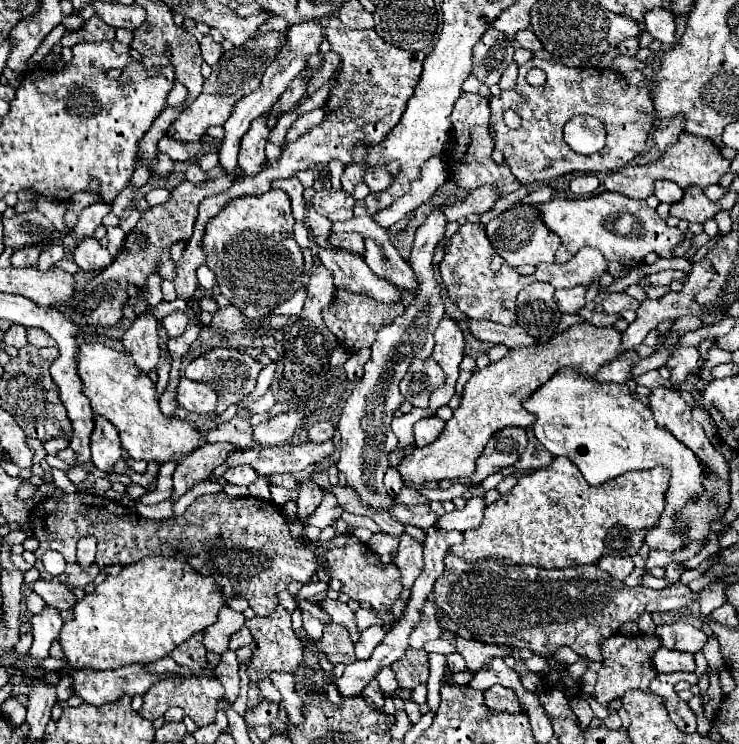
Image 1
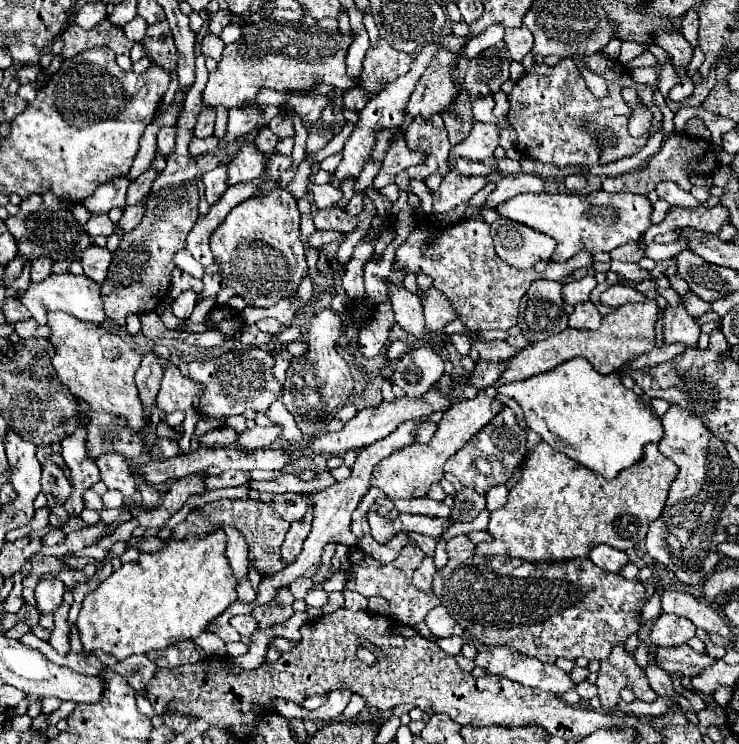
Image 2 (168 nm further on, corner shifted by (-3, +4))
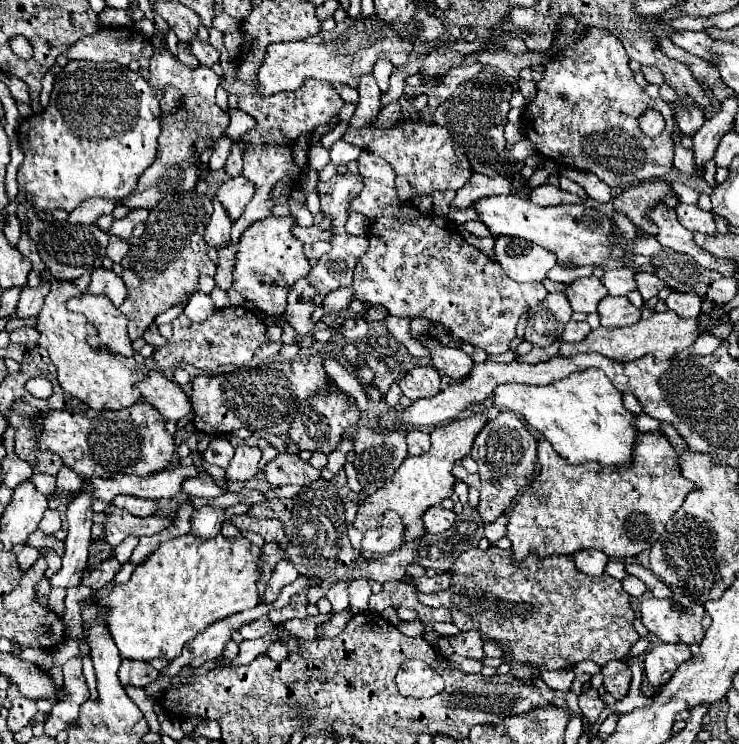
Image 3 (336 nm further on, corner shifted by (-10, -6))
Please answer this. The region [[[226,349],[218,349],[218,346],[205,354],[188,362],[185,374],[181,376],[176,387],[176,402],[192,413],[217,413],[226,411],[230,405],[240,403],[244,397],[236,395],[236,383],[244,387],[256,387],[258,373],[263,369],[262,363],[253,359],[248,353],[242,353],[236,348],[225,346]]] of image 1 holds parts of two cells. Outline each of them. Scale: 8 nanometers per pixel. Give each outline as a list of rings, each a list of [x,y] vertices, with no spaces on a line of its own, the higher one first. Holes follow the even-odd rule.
[[[215,346],[212,350],[188,362],[184,374],[187,379],[205,383],[216,392],[217,407],[215,413],[217,414],[221,414],[230,405],[236,405],[244,399],[244,397],[234,397],[236,395],[236,383],[244,385],[244,387],[256,387],[258,373],[263,369],[262,363],[253,359],[248,353],[242,353],[234,347],[225,346],[225,348],[218,349],[218,346]]]
[[[184,375],[176,387],[176,402],[192,413],[214,413],[217,407],[216,392],[205,383],[191,381]]]

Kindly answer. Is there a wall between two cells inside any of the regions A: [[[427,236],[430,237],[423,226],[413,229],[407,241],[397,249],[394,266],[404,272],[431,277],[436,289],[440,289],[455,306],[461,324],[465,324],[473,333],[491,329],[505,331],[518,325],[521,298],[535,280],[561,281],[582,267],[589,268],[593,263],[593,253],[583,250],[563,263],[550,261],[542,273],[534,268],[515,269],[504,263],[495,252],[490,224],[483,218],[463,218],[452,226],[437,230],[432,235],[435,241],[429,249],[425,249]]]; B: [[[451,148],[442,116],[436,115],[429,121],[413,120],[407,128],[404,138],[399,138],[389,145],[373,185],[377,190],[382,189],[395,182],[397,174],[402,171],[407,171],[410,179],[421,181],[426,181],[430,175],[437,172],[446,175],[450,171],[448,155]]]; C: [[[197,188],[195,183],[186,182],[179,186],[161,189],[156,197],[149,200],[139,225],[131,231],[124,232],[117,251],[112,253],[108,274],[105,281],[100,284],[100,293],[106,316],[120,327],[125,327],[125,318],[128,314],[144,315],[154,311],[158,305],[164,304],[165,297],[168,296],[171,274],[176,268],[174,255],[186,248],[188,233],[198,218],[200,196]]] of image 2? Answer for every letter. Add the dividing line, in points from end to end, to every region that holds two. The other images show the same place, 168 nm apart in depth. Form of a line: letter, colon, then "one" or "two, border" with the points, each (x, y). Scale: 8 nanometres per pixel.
A: one
B: two, border (404, 137), (405, 142), (412, 149), (419, 151), (423, 155), (420, 162), (405, 170)
C: one

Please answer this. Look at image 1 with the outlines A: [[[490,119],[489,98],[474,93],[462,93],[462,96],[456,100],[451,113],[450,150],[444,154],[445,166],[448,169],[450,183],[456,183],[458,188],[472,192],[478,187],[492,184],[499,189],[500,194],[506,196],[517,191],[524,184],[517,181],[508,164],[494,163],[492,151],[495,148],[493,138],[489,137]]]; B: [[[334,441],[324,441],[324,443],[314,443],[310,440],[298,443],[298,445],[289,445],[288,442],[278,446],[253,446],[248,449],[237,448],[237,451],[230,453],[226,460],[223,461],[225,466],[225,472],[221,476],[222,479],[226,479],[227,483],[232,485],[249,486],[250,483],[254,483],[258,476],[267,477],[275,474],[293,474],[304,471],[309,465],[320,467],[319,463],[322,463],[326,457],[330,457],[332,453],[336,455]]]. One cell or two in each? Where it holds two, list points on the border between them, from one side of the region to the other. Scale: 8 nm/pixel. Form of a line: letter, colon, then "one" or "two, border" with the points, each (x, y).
A: one
B: two, border (225, 468), (241, 464), (248, 465), (258, 475)

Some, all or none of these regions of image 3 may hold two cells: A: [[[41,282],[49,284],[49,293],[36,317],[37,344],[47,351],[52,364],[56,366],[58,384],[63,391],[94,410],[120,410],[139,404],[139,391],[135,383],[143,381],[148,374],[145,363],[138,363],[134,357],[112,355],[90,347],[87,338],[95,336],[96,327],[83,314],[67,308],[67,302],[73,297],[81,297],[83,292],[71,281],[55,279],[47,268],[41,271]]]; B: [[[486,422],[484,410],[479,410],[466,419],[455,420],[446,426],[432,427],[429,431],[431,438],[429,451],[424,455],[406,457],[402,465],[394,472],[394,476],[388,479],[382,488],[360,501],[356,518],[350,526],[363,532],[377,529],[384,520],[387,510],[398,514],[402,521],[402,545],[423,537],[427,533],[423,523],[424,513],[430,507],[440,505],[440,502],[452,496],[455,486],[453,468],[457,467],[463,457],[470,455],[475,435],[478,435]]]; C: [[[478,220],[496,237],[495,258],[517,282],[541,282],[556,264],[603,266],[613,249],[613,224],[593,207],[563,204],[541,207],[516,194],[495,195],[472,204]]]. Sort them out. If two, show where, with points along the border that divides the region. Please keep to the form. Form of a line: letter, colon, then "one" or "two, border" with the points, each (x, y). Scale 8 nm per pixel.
A: one
B: one
C: two, border (496, 237), (506, 235), (526, 238), (551, 251), (556, 256), (557, 263)

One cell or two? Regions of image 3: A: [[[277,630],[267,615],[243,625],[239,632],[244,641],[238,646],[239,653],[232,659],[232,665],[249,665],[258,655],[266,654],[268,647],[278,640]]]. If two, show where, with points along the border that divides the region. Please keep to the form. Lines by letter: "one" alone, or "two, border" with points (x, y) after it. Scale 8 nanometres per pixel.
A: two, border (276, 625), (260, 637), (244, 639)

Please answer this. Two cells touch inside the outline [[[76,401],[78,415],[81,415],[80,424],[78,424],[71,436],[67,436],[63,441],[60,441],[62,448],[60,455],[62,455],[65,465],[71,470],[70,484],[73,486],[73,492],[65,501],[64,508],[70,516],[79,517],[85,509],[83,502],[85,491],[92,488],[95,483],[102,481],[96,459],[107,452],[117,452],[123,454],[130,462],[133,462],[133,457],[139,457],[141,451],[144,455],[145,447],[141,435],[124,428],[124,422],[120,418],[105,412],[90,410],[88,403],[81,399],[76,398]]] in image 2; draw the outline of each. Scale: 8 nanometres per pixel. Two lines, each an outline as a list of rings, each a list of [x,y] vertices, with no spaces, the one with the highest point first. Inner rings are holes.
[[[76,398],[76,401],[78,415],[81,415],[80,424],[71,436],[67,436],[63,441],[60,441],[62,448],[60,455],[62,455],[65,465],[71,470],[70,484],[73,486],[73,492],[65,501],[64,508],[70,516],[79,517],[85,509],[83,502],[85,491],[102,479],[96,460],[89,457],[87,450],[88,416],[86,416],[86,412],[90,410],[90,406],[81,399]]]
[[[89,410],[88,416],[88,444],[89,457],[96,460],[107,452],[117,452],[133,462],[133,457],[145,453],[144,440],[140,434],[132,433],[124,428],[124,422],[117,416],[105,412]]]

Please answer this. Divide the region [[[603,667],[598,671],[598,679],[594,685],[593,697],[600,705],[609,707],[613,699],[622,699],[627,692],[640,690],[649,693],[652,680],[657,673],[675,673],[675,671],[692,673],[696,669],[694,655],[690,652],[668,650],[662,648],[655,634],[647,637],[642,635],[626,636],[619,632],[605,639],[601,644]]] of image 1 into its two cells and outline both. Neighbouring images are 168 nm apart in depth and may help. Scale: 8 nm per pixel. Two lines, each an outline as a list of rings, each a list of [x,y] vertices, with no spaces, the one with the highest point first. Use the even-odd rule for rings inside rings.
[[[619,632],[605,639],[601,644],[603,667],[598,671],[598,679],[594,685],[593,697],[600,705],[609,707],[613,699],[622,699],[627,692],[640,690],[649,693],[652,680],[657,677],[656,668],[653,665],[652,656],[661,647],[661,642],[655,634],[647,637],[642,635],[626,636]]]
[[[659,647],[652,656],[657,673],[692,673],[696,669],[694,655],[690,652],[668,650]]]

